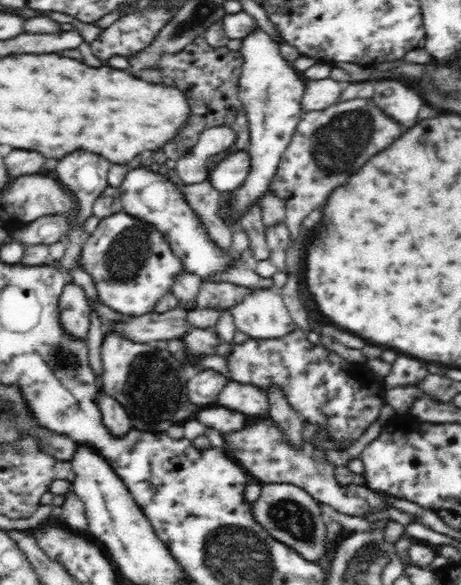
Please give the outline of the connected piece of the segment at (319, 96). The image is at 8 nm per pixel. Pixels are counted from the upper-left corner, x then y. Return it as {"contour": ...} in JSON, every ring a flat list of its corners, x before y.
{"contour":[[305,79,305,91,301,99,302,111,321,111,337,101,341,95,341,85,338,81,327,79]]}

